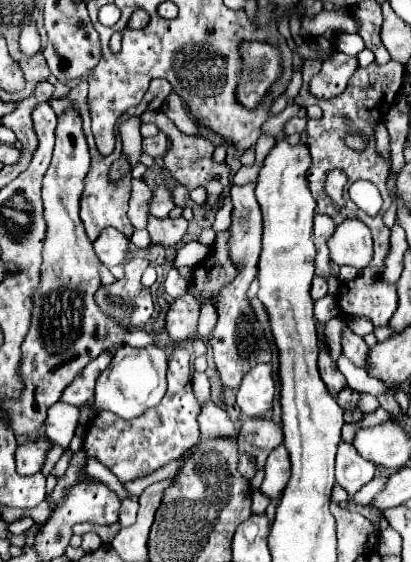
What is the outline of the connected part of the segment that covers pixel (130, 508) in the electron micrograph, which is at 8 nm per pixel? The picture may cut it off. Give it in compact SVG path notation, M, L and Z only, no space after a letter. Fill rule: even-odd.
M124 499L122 501L122 507L120 507L120 525L126 527L126 525L132 525L136 521L136 513L138 513L138 501L134 499Z

